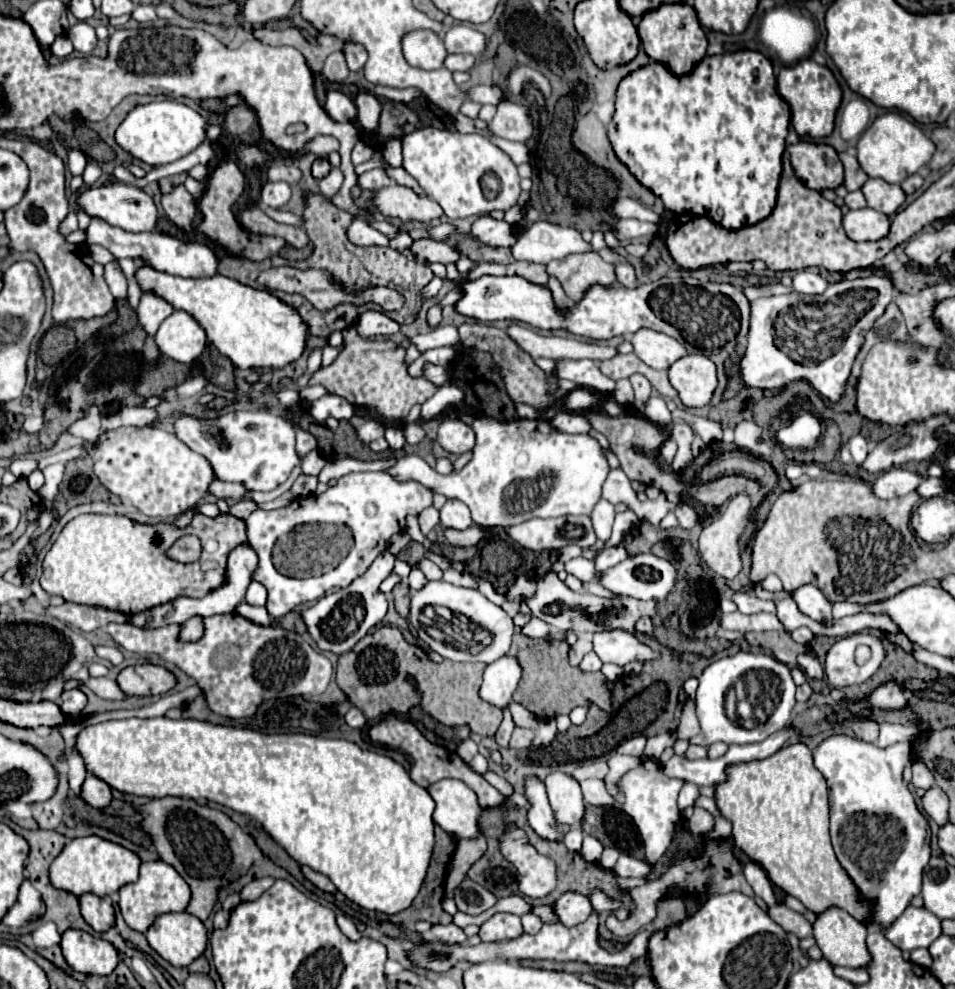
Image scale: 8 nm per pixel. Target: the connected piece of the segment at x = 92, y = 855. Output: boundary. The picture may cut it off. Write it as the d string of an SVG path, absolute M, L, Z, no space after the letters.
M84 836L70 840L60 852L60 856L50 864L50 884L54 884L54 888L58 890L66 890L74 894L76 898L88 892L104 898L118 892L124 884L136 882L138 868L140 868L140 858L134 852L114 842L102 840L98 836Z

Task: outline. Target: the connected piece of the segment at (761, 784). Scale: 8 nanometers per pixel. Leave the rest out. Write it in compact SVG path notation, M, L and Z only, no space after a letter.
M798 742L780 748L776 754L764 760L752 760L742 764L732 764L726 768L726 780L714 786L714 800L724 818L732 822L734 844L756 864L760 864L768 878L782 888L786 894L798 898L806 908L820 914L830 906L846 910L856 920L864 922L870 914L870 904L860 902L858 890L850 876L844 872L834 856L830 834L828 834L828 790L824 776L812 764L812 750Z

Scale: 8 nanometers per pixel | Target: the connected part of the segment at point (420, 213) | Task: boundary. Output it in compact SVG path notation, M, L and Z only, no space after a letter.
M392 184L376 192L374 204L378 212L402 222L430 222L444 216L444 210L436 200L432 200L430 196L418 196L412 188L400 184Z

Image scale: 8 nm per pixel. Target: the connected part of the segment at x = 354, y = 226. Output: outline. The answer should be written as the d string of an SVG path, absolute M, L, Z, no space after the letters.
M354 218L354 220L352 220L352 224L350 224L348 230L346 230L346 236L348 236L348 240L350 240L352 244L356 244L356 246L372 246L372 244L386 246L386 244L390 242L384 234L380 234L380 232L374 230L374 228L370 228L362 218Z

